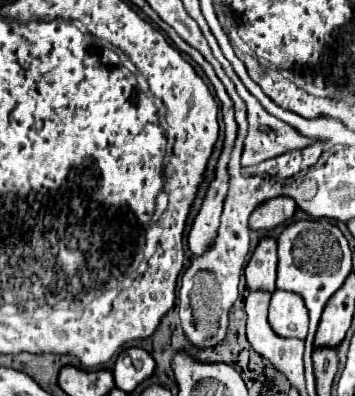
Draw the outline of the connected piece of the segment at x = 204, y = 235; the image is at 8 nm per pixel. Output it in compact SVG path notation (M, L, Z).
M226 131L224 139L224 149L218 157L216 169L214 169L214 179L208 185L208 191L204 195L204 201L200 205L198 215L194 217L192 229L188 233L188 247L194 255L204 253L204 249L212 243L212 237L216 235L218 229L218 219L222 213L222 201L226 197L228 189L228 175L226 175L226 165L230 159L230 149L234 143L234 131Z

